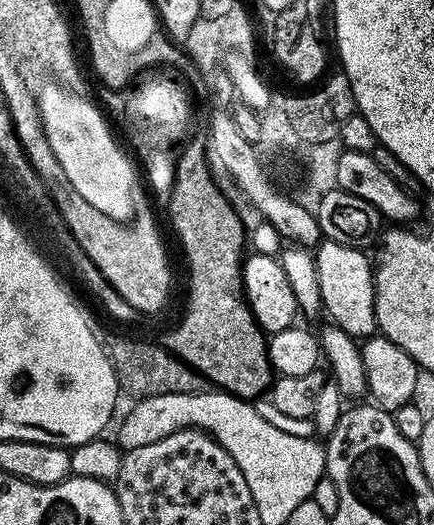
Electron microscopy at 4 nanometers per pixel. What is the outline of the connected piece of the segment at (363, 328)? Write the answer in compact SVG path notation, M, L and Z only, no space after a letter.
M323 240L313 254L325 316L330 316L333 324L355 339L371 336L378 324L374 310L374 271L371 258L366 256L363 250L328 240Z

